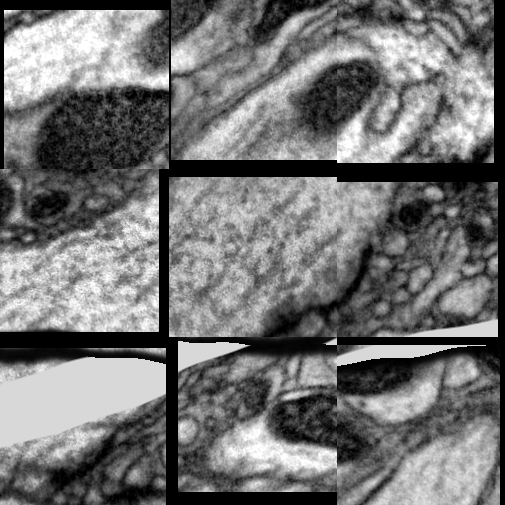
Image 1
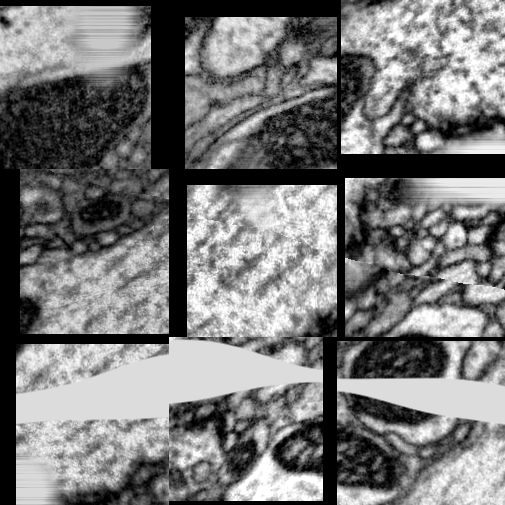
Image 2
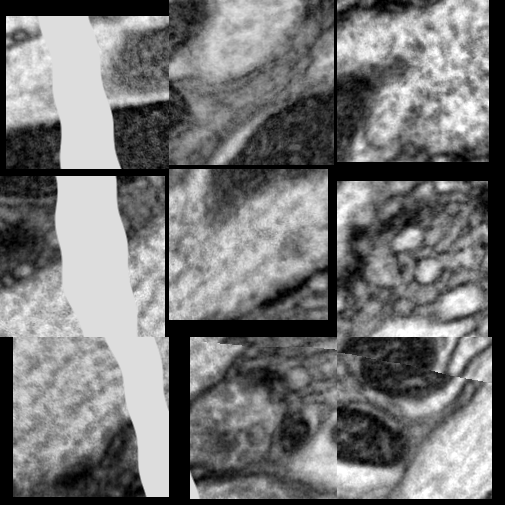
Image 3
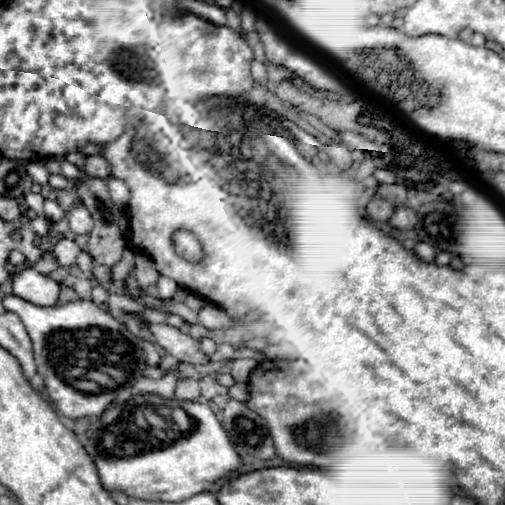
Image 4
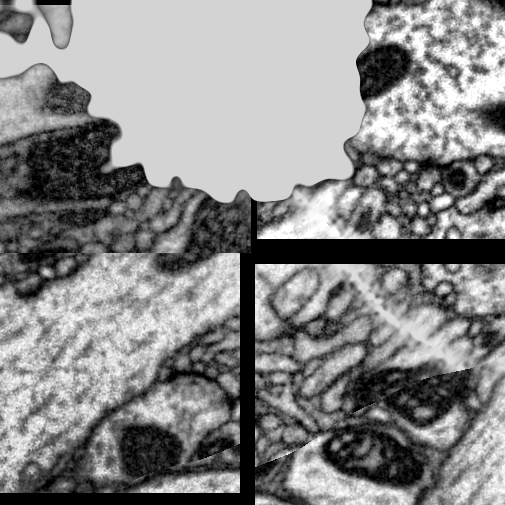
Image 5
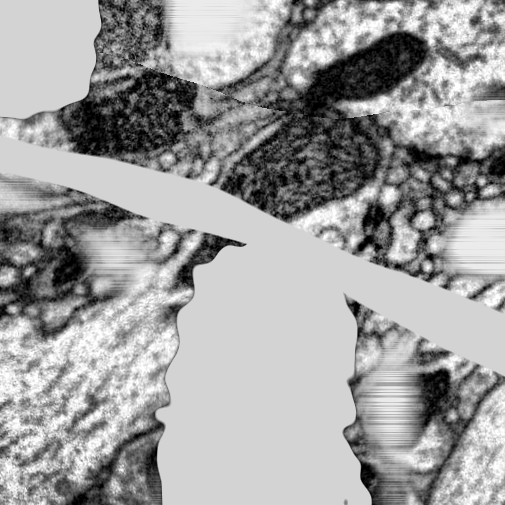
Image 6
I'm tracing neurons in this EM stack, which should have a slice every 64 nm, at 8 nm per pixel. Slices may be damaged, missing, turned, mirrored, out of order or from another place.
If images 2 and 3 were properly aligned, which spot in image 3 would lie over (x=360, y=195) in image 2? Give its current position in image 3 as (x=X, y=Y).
(x=356, y=227)

